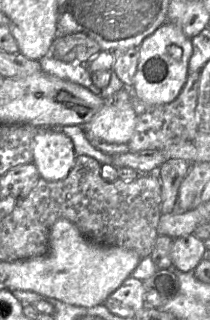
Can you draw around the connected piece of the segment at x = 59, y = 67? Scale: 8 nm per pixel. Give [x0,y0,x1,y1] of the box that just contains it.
[39,53,101,96]

